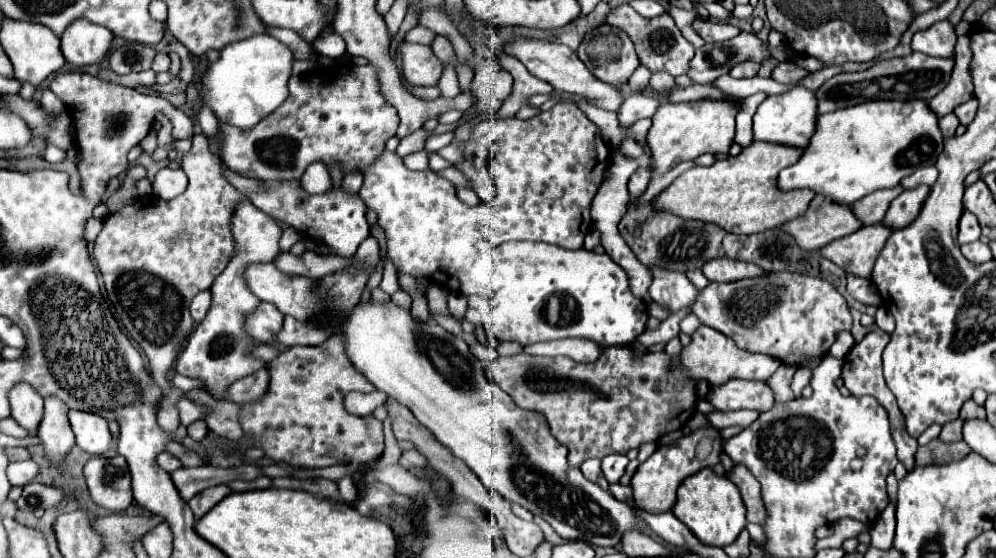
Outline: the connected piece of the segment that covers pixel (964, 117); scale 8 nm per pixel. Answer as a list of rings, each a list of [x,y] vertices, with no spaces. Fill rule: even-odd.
[[[973,98],[973,100],[969,100],[969,102],[961,104],[961,106],[957,106],[957,110],[953,110],[953,114],[959,118],[959,122],[961,122],[961,124],[965,124],[965,126],[967,126],[967,124],[973,120],[975,110],[977,110],[977,100]]]

